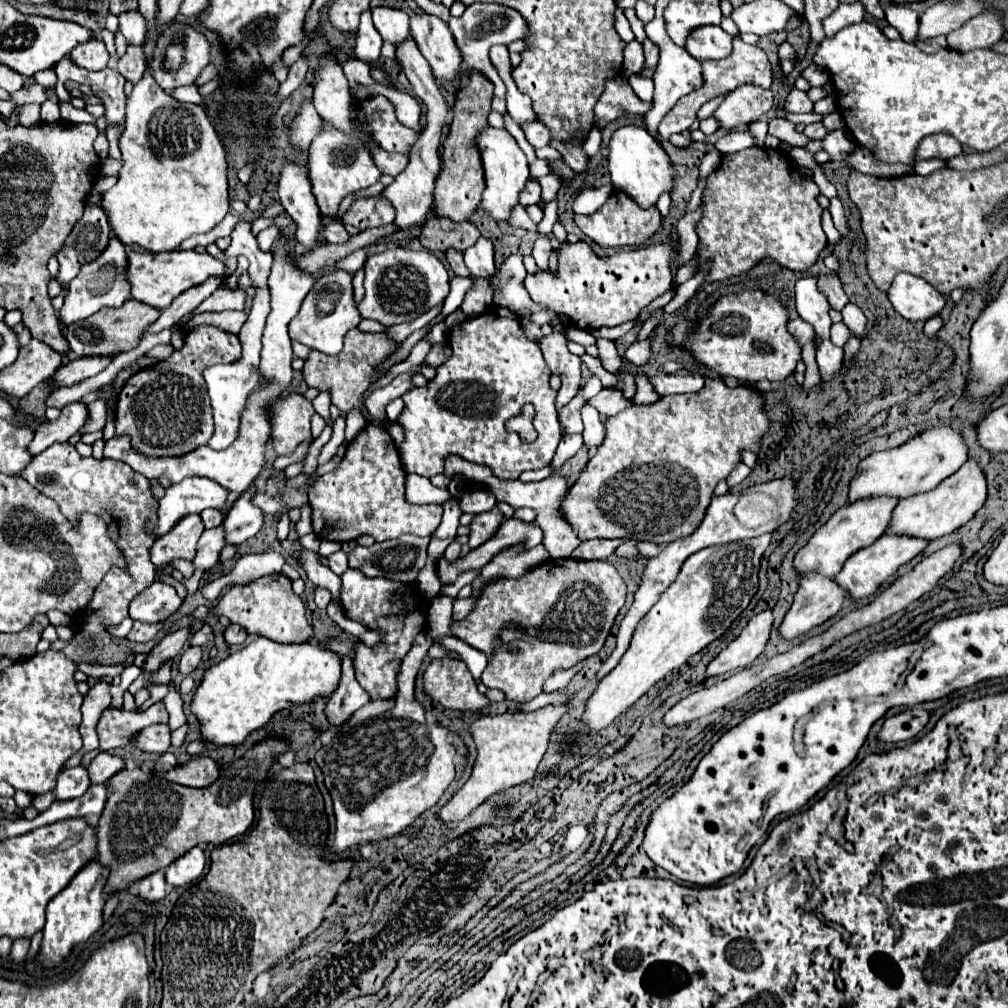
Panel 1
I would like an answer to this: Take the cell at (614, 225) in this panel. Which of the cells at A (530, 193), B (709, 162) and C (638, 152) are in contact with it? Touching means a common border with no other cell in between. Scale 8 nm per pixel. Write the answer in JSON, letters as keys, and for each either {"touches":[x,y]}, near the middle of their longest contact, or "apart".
{"A":"apart","B":"apart","C":{"touches":[633,200]}}

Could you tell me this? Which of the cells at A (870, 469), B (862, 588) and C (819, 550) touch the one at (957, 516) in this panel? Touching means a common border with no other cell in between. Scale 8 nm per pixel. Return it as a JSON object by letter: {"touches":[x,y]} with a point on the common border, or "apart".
{"A":{"touches":[936,485]},"B":{"touches":[908,535]},"C":{"touches":[890,516]}}

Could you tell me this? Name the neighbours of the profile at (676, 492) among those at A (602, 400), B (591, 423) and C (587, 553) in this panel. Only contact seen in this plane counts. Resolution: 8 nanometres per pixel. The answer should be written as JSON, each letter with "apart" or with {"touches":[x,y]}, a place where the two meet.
{"A":{"touches":[620,411]},"B":{"touches":[603,438]},"C":{"touches":[603,538]}}

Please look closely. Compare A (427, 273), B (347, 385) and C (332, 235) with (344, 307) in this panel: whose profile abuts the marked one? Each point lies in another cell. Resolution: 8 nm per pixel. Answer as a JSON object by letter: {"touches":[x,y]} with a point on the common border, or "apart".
{"A":{"touches":[358,311]},"B":{"touches":[342,345]},"C":"apart"}

